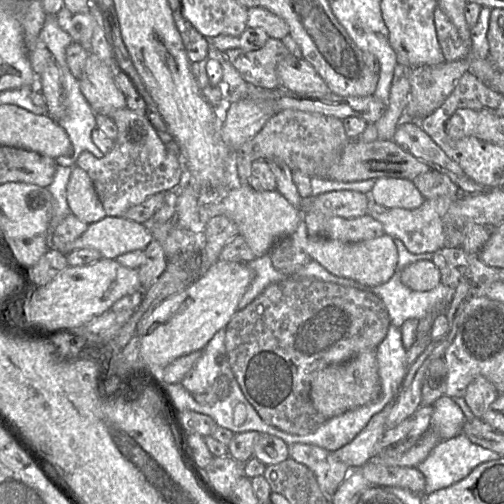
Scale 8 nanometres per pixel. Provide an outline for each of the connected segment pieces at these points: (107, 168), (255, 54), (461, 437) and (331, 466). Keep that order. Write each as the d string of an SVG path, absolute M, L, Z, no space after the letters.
M125 107L113 112L111 118L117 127L117 138L111 151L102 158L84 151L76 165L92 180L106 216L123 217L131 206L142 203L149 196L174 189L180 180L181 166L145 114Z
M270 37L261 49L246 52L238 47L224 55L246 83L264 89L280 87L277 65L292 56L282 40Z
M463 433L440 442L417 469L426 479L422 495L447 488L466 478L482 463L501 456L471 442Z
M288 445L289 458L307 466L315 475L322 493L331 499L347 475L356 468L335 458L332 451L316 445Z

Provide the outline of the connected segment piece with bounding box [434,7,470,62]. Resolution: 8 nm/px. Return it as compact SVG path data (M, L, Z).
M439 7L434 11L434 23L445 62L468 59L470 47L464 43L457 28Z

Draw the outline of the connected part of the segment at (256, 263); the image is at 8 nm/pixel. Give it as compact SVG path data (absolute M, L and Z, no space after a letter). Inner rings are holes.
M268 253L261 257L255 257L247 262L247 265L253 273L253 279L238 303L238 310L243 309L250 304L269 285L281 282L288 278L273 266Z

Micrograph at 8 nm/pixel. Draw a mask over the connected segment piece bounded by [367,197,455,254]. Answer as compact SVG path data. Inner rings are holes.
M449 197L426 199L420 207L412 210L388 208L370 199L367 214L382 224L385 234L401 240L410 252L434 253L447 245L447 228L443 217L454 199Z

